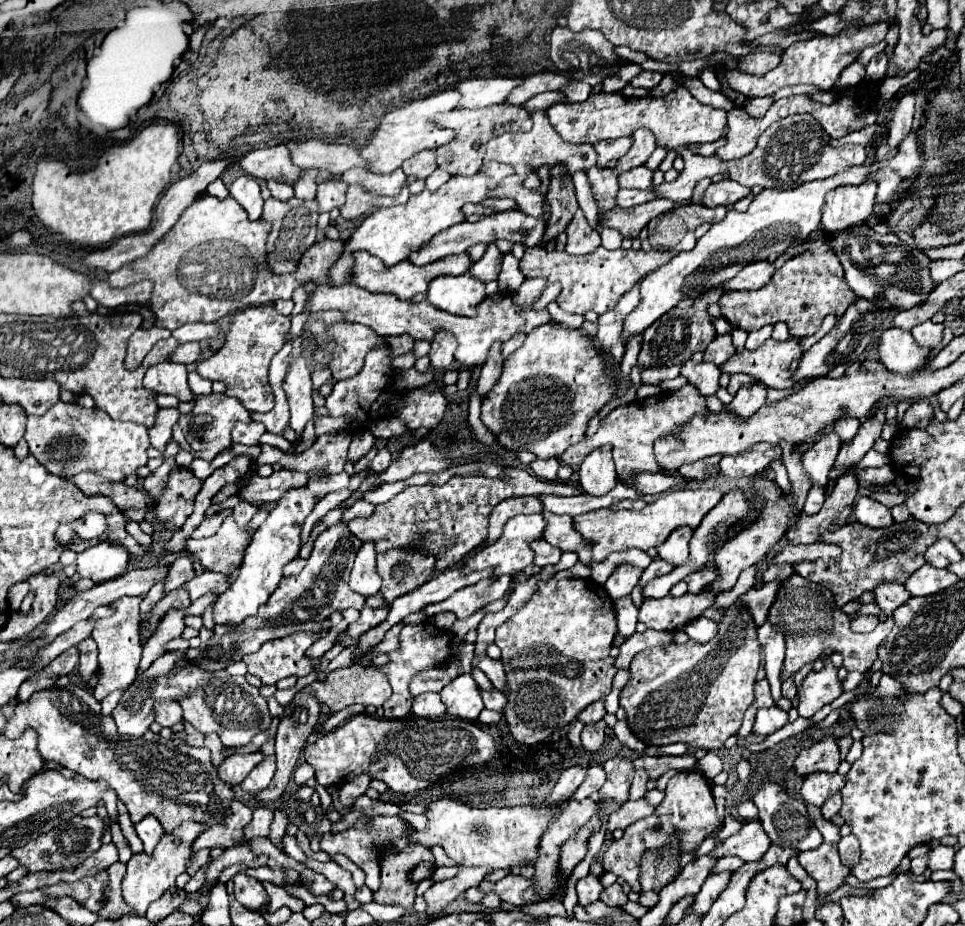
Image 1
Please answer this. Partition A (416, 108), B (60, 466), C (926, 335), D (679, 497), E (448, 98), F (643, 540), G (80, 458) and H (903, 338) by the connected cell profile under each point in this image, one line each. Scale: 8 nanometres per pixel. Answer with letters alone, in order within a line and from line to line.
A E
B G
C
D F
H

